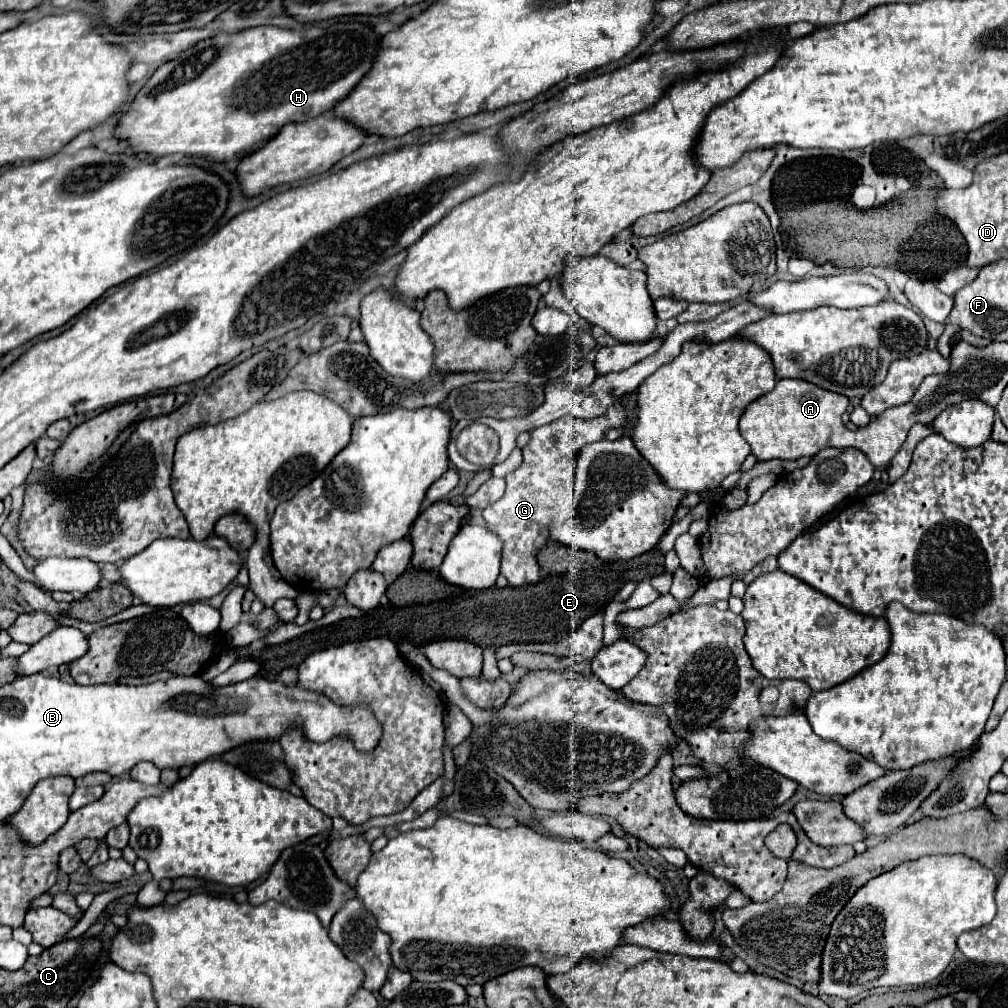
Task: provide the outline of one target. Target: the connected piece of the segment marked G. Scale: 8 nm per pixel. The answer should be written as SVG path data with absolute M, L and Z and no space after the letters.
M621 400L613 402L607 410L607 414L601 414L597 418L573 418L573 414L567 414L565 418L553 420L541 428L535 428L531 432L531 442L523 448L523 464L505 476L507 490L501 500L487 506L483 510L483 518L487 522L489 532L497 534L503 540L503 556L501 556L501 574L507 578L511 586L525 586L539 580L539 564L535 560L541 546L549 540L549 524L555 516L555 498L563 494L565 490L573 488L575 482L575 468L577 468L577 456L583 446L599 442L605 438L609 428L623 428L629 422L629 414L625 412L625 406Z

